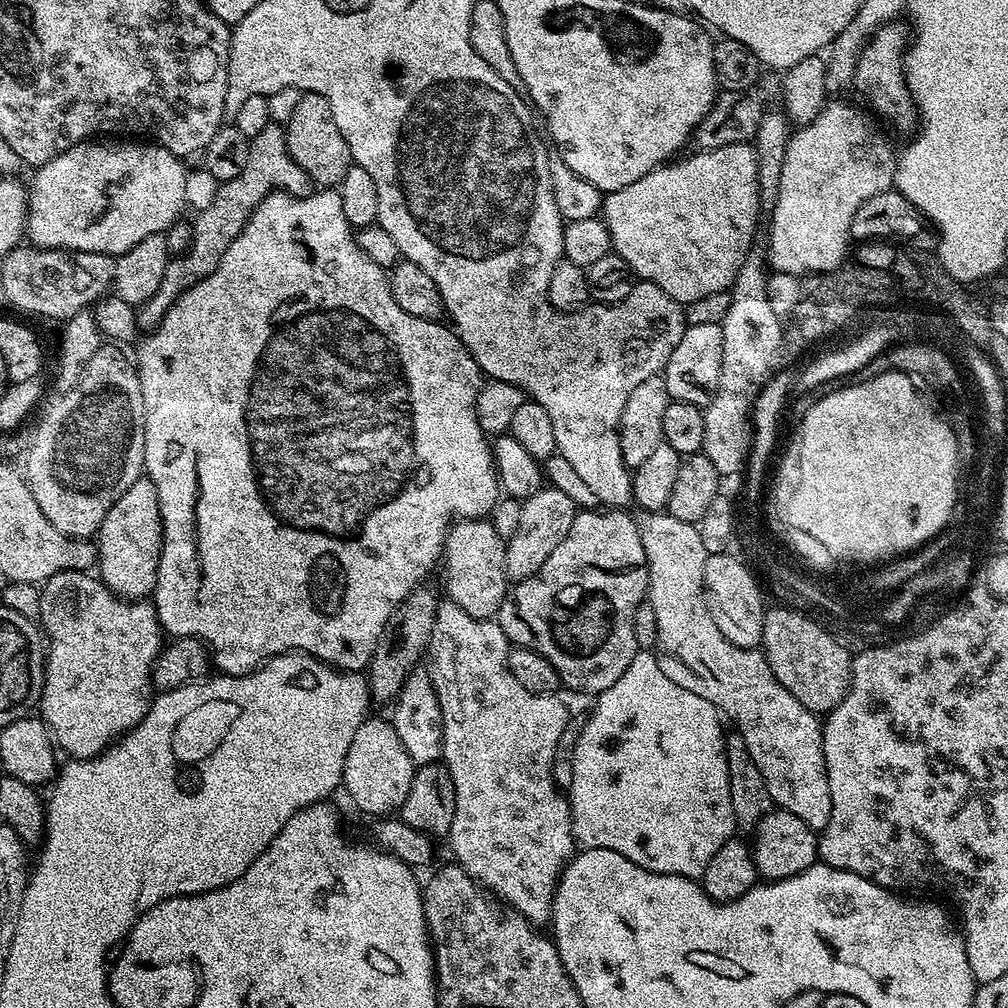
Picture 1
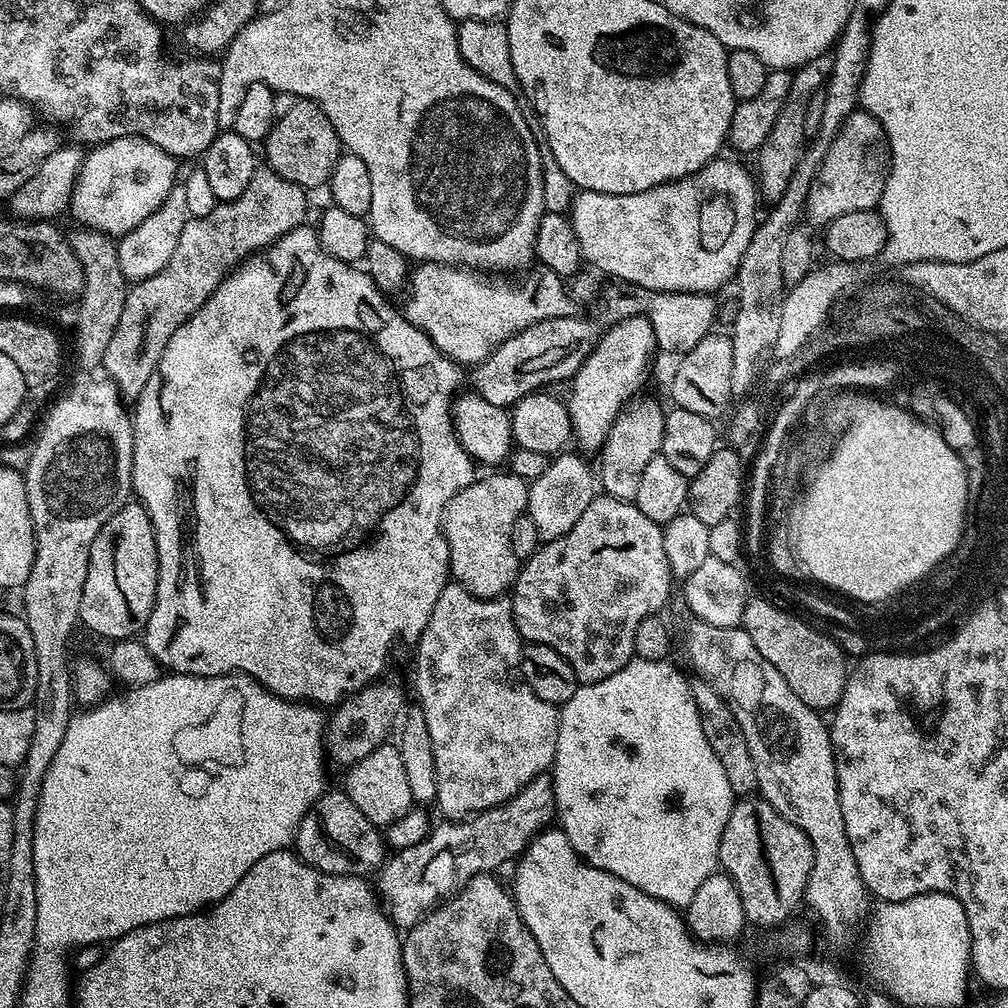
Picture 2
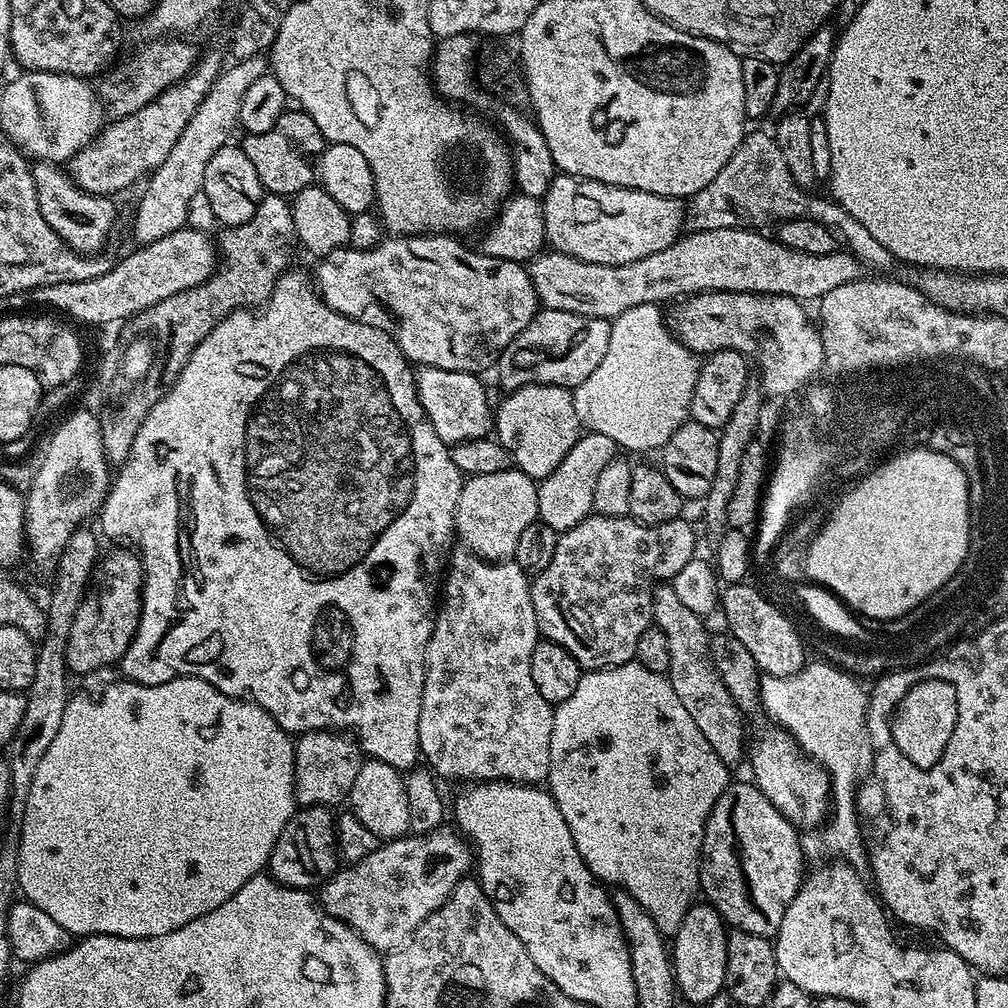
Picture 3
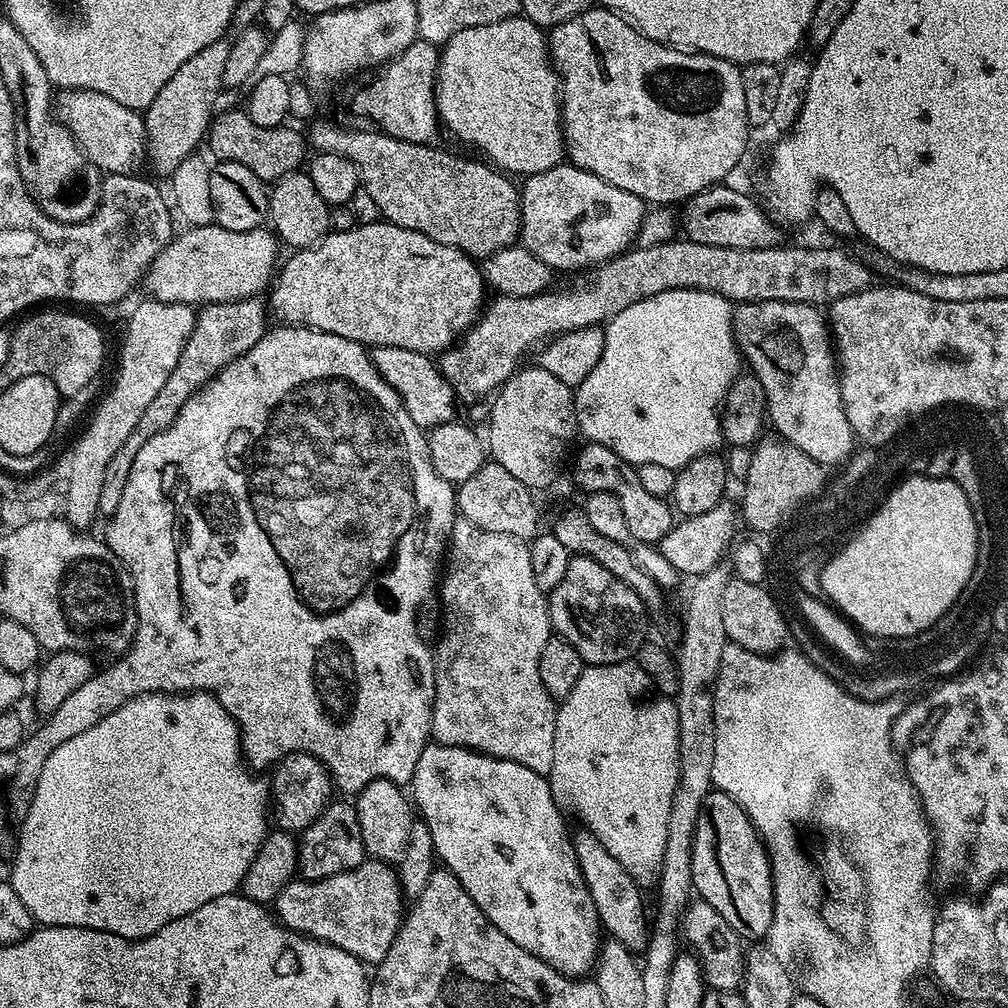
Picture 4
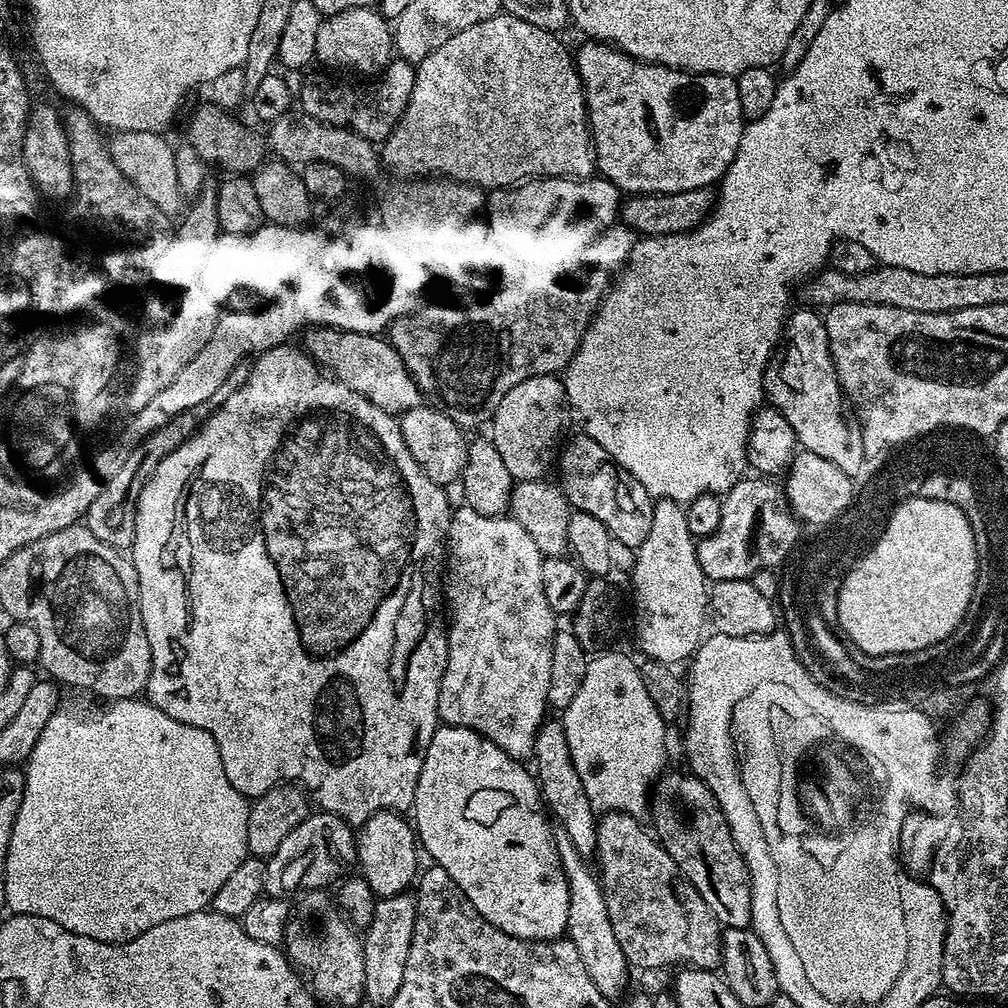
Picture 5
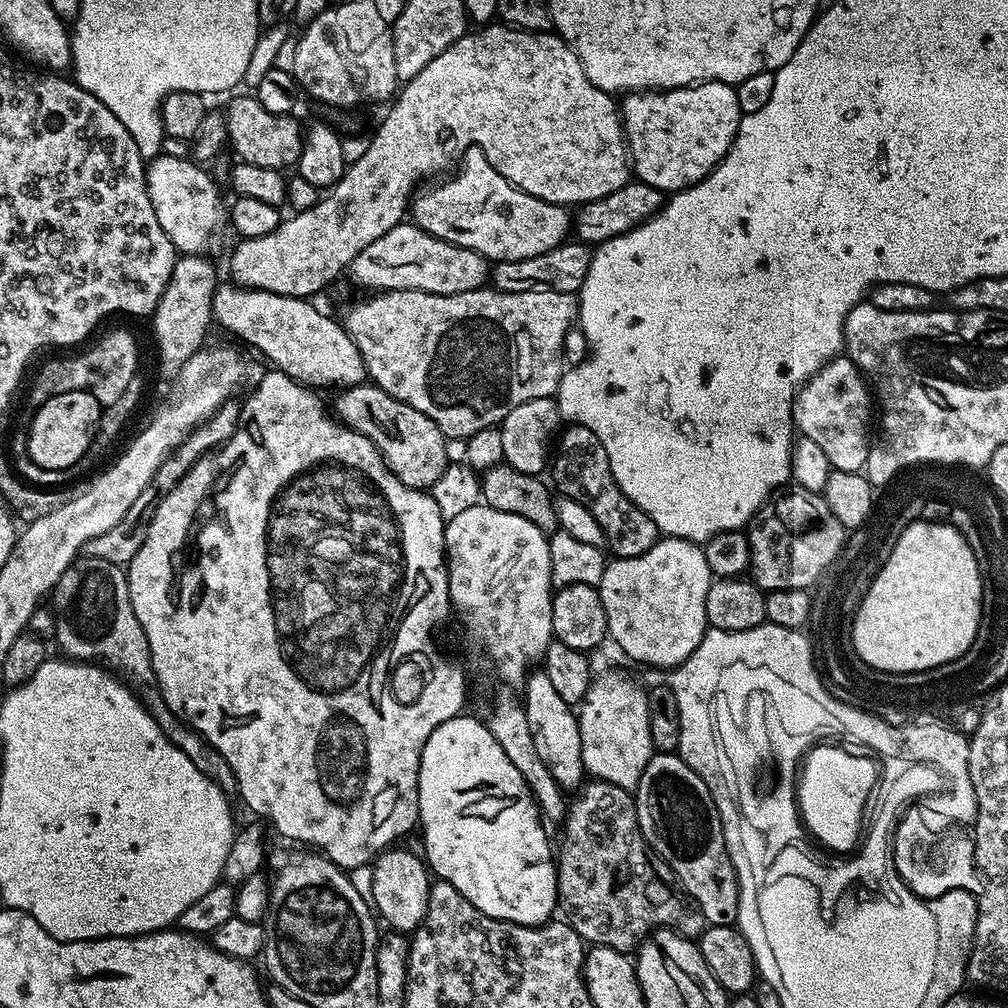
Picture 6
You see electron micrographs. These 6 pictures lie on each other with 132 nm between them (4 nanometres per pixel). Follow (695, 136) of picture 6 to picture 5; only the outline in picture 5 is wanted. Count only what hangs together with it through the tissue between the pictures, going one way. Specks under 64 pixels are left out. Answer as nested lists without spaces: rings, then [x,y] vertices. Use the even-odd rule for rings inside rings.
[[[584,42],[580,49],[575,49],[574,59],[576,68],[580,71],[580,79],[584,83],[585,99],[588,101],[588,120],[592,130],[592,142],[596,146],[596,165],[598,172],[603,179],[608,180],[611,184],[615,184],[624,194],[678,194],[686,190],[698,190],[699,188],[712,188],[717,182],[723,181],[724,175],[728,172],[728,168],[736,161],[736,156],[740,153],[740,143],[744,140],[744,129],[746,121],[742,114],[742,102],[738,102],[738,86],[735,79],[731,76],[720,76],[716,72],[686,72],[683,68],[668,68],[665,64],[647,64],[644,60],[635,60],[630,54],[620,51],[618,48],[612,47],[610,44],[603,42]]]

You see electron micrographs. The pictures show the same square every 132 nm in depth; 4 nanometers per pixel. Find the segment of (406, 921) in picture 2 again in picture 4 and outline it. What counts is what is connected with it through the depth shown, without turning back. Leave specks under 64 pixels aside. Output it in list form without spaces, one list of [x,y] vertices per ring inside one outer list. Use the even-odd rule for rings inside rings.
[[[366,858],[355,870],[346,870],[321,880],[293,878],[284,885],[274,901],[274,915],[285,928],[333,944],[358,958],[365,966],[382,963],[394,938],[398,934],[402,917],[406,912],[406,900],[400,891],[400,877],[391,863]]]

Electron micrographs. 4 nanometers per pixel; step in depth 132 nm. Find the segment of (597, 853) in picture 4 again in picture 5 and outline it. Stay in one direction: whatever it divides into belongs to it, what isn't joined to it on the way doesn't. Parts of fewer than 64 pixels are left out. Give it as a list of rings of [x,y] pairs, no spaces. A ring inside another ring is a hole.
[[[545,719],[540,727],[540,733],[536,736],[535,760],[534,772],[538,777],[541,797],[546,801],[547,811],[554,818],[556,815],[556,822],[569,834],[570,840],[578,848],[578,853],[585,858],[591,857],[596,850],[598,813],[593,808],[590,798],[586,798],[586,786],[582,786],[582,778],[578,778],[578,770],[574,770],[564,725],[559,719]]]

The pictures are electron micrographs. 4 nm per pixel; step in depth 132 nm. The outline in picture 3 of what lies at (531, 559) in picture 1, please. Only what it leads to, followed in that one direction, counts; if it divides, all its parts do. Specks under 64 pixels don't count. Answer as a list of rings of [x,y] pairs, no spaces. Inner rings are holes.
[[[585,431],[574,446],[570,446],[570,454],[558,462],[558,470],[550,474],[538,484],[538,518],[546,522],[546,526],[554,526],[558,533],[578,526],[587,516],[593,515],[592,499],[594,498],[594,482],[598,482],[598,474],[602,474],[602,466],[609,460],[615,460],[618,449],[614,438],[606,438],[606,434]]]

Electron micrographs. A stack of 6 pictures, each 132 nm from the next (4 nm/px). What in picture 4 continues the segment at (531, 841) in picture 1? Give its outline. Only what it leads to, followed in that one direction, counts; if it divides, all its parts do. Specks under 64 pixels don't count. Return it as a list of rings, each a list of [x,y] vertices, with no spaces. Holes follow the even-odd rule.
[[[456,519],[452,523],[438,596],[441,601],[444,599],[444,637],[434,648],[436,693],[431,739],[438,744],[470,748],[473,752],[518,762],[540,776],[551,777],[558,704],[546,694],[546,686],[542,686],[538,658],[542,646],[554,633],[546,594],[534,582],[529,545],[516,536],[482,530],[474,522]]]

